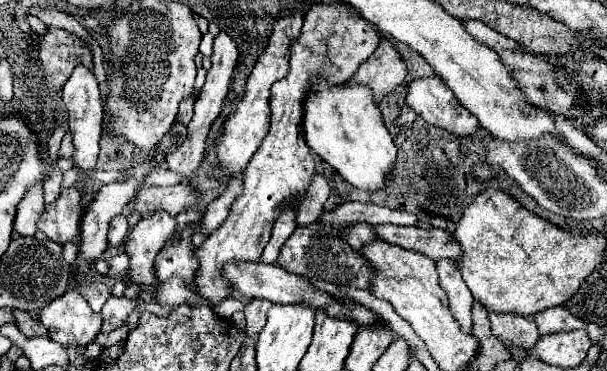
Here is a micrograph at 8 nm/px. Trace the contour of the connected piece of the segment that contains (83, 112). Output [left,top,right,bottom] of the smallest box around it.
[61,66,103,174]

